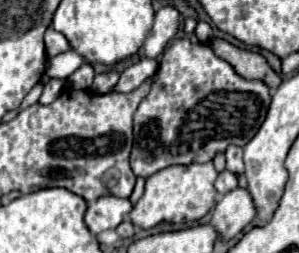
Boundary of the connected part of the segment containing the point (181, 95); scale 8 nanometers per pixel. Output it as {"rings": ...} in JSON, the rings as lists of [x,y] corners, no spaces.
{"rings":[[[188,38],[172,40],[164,50],[162,62],[156,72],[156,82],[150,94],[140,102],[134,114],[134,148],[130,154],[130,166],[136,176],[148,178],[154,172],[172,164],[208,162],[216,152],[224,152],[228,144],[244,146],[252,140],[262,126],[270,104],[270,90],[260,80],[244,80],[234,68],[218,58],[208,44],[192,44]]]}

